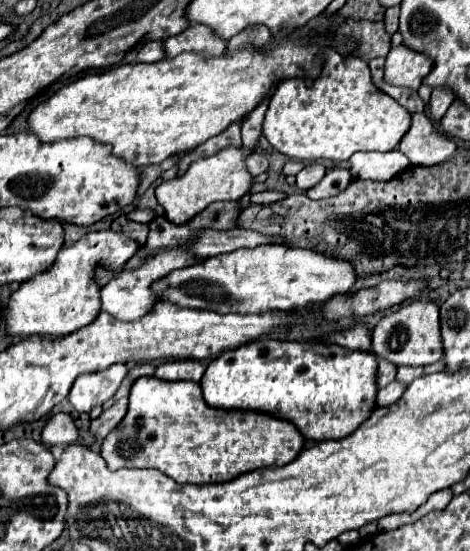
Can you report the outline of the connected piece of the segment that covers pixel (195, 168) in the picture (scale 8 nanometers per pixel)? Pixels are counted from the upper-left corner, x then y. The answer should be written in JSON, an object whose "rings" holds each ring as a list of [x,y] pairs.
{"rings":[[[225,147],[213,157],[193,161],[181,177],[163,181],[157,187],[155,195],[159,205],[165,209],[165,219],[175,225],[183,225],[215,201],[237,201],[235,197],[243,197],[245,193],[249,193],[251,175],[245,165],[245,159],[249,153],[251,151],[247,147]]]}

